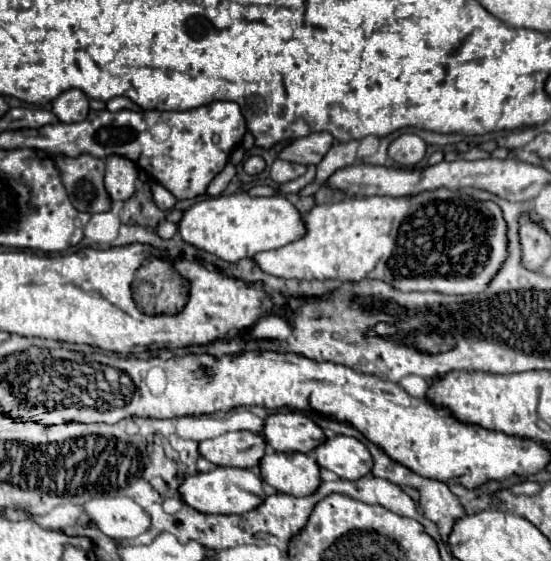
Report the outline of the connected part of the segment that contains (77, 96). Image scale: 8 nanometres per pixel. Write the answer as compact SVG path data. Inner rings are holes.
M69 89L53 101L53 113L63 123L77 123L89 113L89 99L81 91Z

